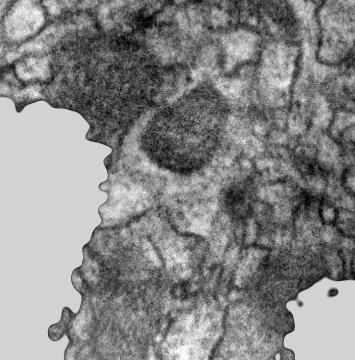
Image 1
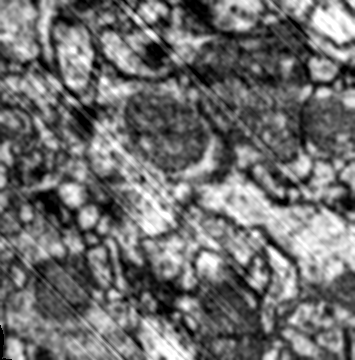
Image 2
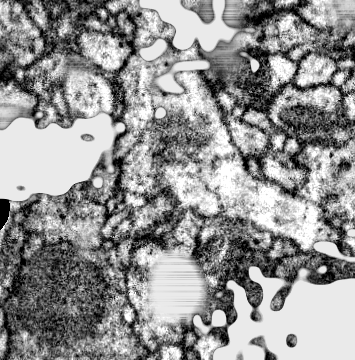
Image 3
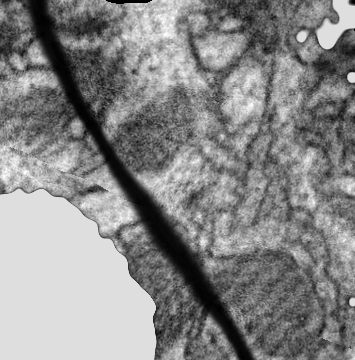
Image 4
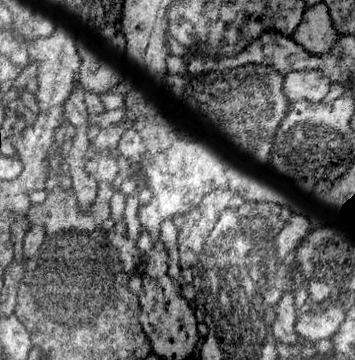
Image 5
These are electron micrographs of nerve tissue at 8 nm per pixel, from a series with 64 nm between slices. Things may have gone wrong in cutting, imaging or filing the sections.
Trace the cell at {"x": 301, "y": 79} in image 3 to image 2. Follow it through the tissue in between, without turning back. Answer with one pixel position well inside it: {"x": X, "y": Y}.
{"x": 322, "y": 71}

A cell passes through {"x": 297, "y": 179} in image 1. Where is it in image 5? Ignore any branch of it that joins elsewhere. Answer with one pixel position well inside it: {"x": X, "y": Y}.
{"x": 107, "y": 140}

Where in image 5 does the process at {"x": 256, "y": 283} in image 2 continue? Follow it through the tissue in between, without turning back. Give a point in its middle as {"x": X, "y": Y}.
{"x": 294, "y": 230}

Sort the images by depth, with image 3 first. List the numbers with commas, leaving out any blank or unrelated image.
3, 4, 5, 1, 2

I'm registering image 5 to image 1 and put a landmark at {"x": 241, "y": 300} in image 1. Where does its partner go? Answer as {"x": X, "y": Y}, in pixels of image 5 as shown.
{"x": 124, "y": 284}

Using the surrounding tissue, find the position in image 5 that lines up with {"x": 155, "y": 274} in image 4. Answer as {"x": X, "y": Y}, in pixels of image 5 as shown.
{"x": 247, "y": 264}

